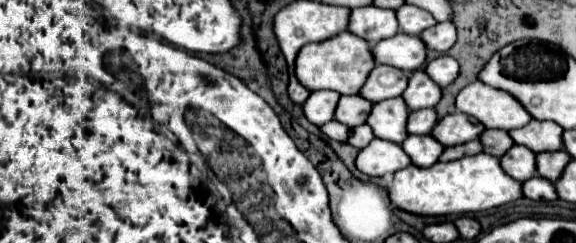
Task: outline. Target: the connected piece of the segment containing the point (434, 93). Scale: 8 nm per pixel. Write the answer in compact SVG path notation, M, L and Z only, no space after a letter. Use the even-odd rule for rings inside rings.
M418 69L410 75L408 87L402 93L402 99L406 101L410 111L416 111L426 107L436 107L436 103L440 101L440 95L442 95L442 89L422 69Z

